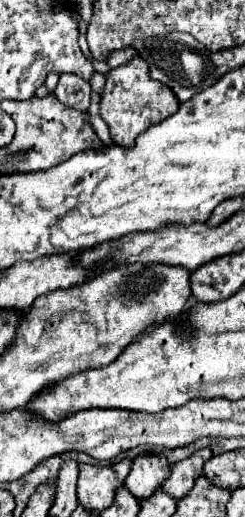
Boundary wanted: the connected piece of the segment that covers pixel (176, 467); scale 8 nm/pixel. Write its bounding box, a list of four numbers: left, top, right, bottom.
[162,447,212,499]

